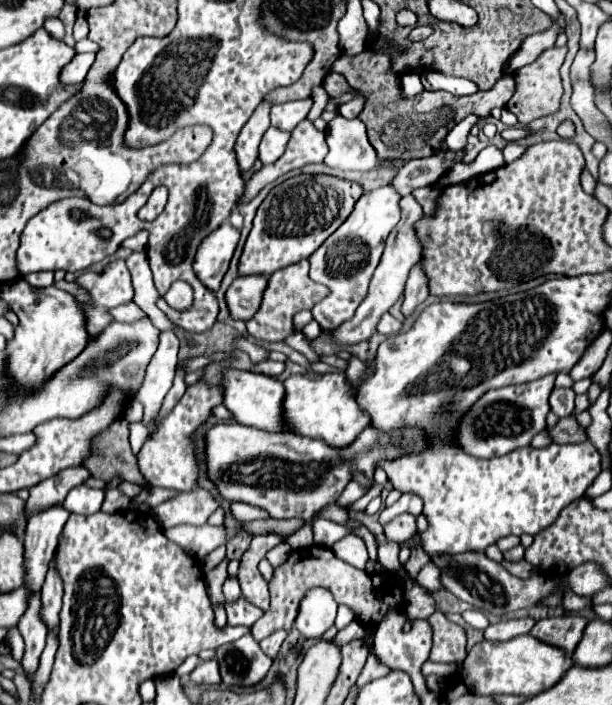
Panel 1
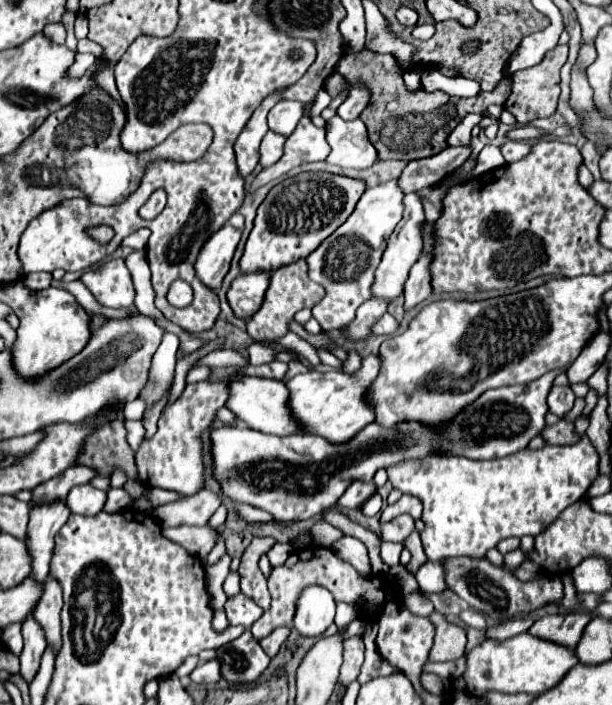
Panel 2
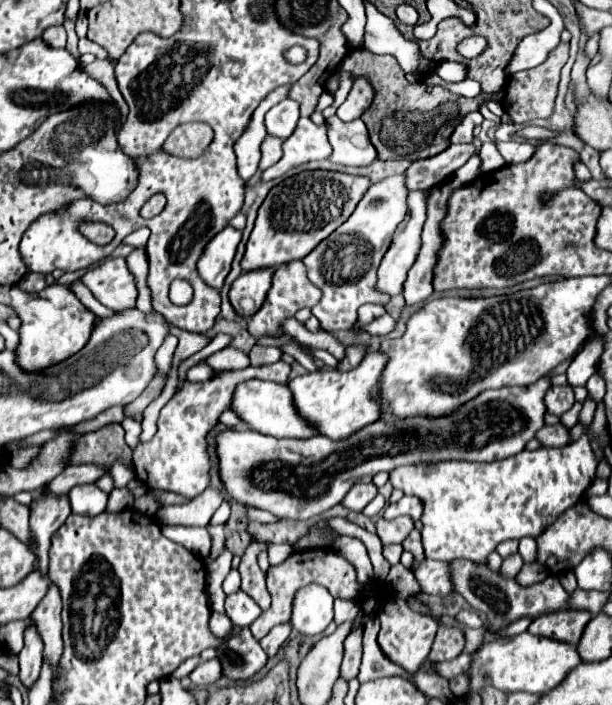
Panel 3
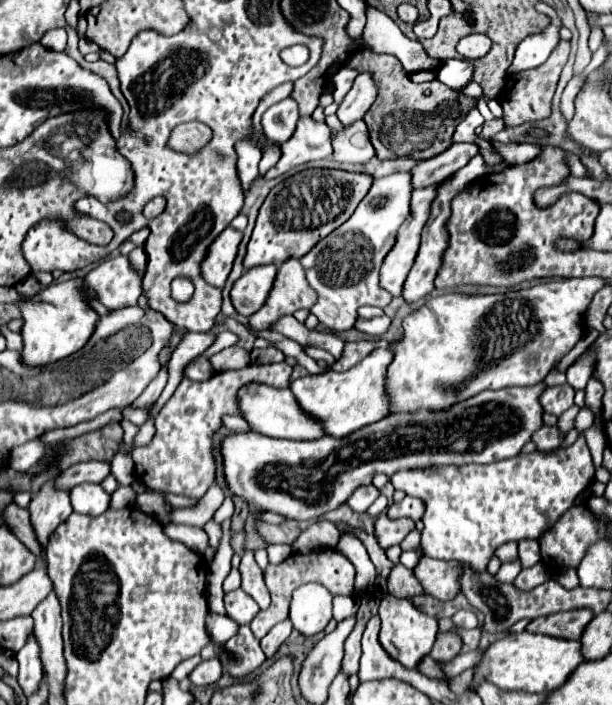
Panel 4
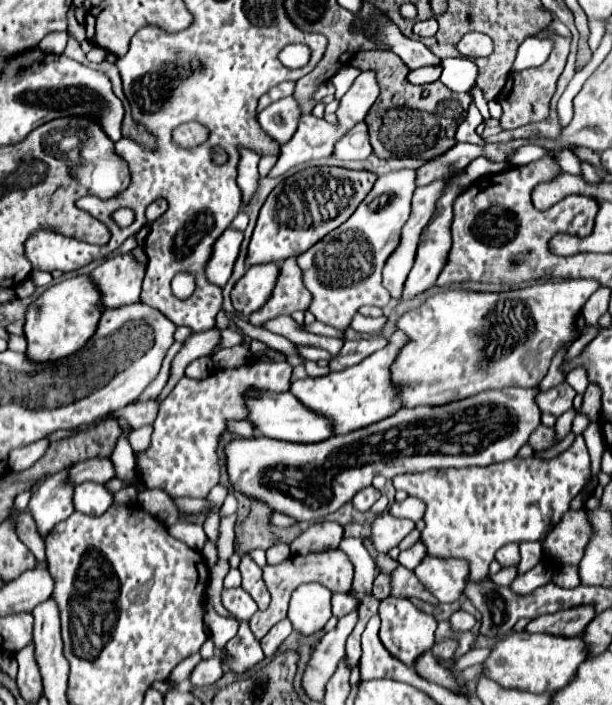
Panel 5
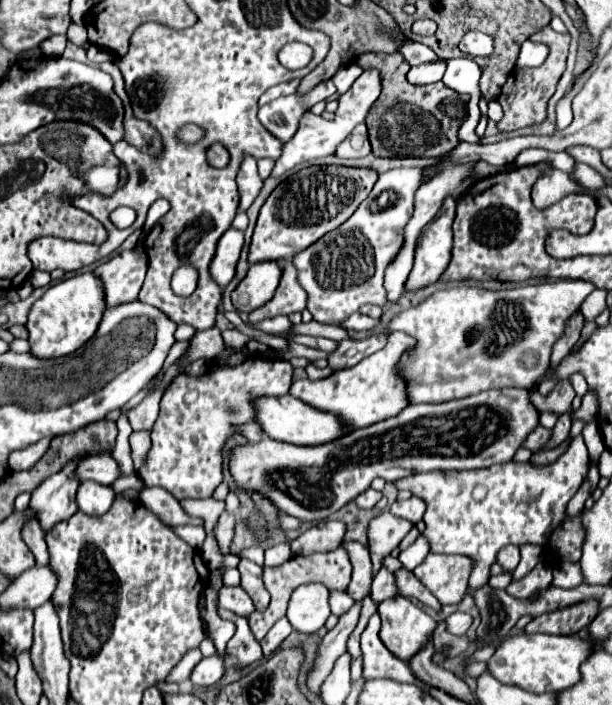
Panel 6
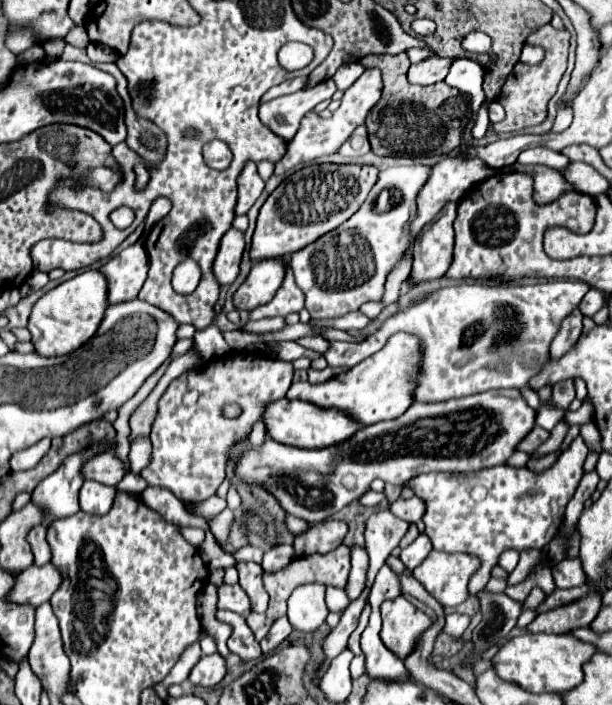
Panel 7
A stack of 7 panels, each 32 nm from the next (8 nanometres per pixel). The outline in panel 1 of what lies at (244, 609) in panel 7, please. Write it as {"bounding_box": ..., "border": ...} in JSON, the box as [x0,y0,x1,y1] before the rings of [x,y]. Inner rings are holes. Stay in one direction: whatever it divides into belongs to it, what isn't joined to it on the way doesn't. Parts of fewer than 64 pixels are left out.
{"bounding_box":[226,598,262,624],"border":[[[240,598],[238,602],[226,604],[226,614],[228,624],[254,624],[262,616],[262,610],[254,604],[246,604],[246,600]]]}

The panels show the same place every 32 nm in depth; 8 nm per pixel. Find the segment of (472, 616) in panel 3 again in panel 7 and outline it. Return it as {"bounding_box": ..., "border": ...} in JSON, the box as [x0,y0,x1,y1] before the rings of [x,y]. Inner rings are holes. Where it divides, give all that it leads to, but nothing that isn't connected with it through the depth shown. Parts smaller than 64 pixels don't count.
{"bounding_box":[444,614,468,636],"border":[[[448,614],[446,616],[446,624],[444,624],[444,632],[452,634],[452,636],[462,636],[464,630],[468,628],[468,616],[466,614]]]}

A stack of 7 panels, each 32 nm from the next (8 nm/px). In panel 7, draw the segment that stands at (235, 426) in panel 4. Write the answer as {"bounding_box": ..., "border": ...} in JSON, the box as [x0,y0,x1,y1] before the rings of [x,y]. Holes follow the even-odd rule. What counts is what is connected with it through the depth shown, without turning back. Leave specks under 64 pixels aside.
{"bounding_box":[248,420,266,446],"border":[[[259,420],[252,426],[248,440],[252,446],[261,445],[266,439],[266,436],[266,427],[262,420]]]}

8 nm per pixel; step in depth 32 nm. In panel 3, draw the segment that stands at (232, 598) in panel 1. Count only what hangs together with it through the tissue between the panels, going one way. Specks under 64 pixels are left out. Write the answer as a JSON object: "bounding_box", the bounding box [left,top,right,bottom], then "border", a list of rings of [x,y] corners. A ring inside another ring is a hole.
{"bounding_box":[224,570,240,594],"border":[[[230,570],[230,574],[224,580],[224,592],[234,594],[238,590],[240,590],[240,574],[238,574],[238,570]]]}

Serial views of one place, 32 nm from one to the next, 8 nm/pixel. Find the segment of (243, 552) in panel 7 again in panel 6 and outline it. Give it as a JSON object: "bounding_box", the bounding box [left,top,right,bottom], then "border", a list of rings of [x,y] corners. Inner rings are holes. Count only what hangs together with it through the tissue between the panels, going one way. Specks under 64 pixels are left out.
{"bounding_box":[238,547,264,567],"border":[[[250,547],[244,549],[238,554],[240,559],[247,558],[254,561],[259,566],[263,567],[264,564],[264,550],[261,547]]]}

